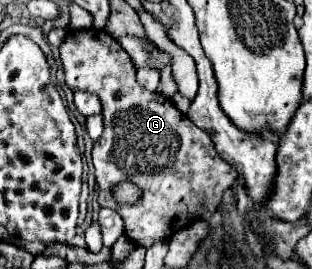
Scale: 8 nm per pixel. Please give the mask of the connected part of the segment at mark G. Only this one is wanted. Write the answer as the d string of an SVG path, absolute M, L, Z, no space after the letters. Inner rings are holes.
M91 28L91 30L69 32L61 46L67 48L67 52L61 48L65 58L65 68L63 68L65 84L73 92L85 90L101 98L105 132L95 142L91 152L95 178L99 184L99 204L113 208L121 214L121 218L125 220L125 234L129 236L129 240L147 248L157 240L171 238L177 230L185 228L187 224L213 214L221 202L223 192L233 186L239 174L235 172L235 168L231 168L225 160L219 158L207 132L191 124L191 120L185 114L181 114L167 96L143 90L137 84L135 66L131 58L113 38L109 38L109 34L105 34L105 30ZM119 180L133 180L143 190L141 206L117 206L117 202L111 196L111 186L117 184Z

